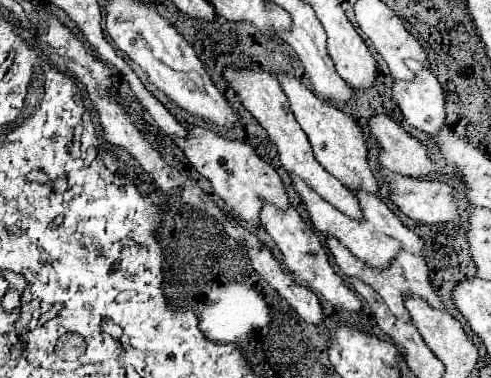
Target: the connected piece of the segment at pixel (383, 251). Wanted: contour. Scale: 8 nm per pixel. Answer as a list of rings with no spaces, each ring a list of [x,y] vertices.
[[[290,174],[292,178],[292,184],[294,184],[294,190],[296,194],[302,198],[302,202],[306,204],[306,210],[308,210],[308,216],[310,216],[310,222],[314,224],[316,230],[324,232],[324,234],[332,234],[336,236],[356,258],[360,258],[362,262],[370,264],[370,266],[388,266],[388,262],[392,262],[392,258],[396,258],[396,254],[400,250],[412,250],[414,254],[420,254],[424,244],[422,240],[410,232],[400,220],[398,216],[376,196],[376,194],[370,194],[366,190],[352,190],[354,196],[358,198],[360,202],[360,208],[362,208],[362,220],[354,220],[346,214],[342,214],[338,208],[334,208],[332,204],[328,204],[320,194],[316,194],[302,178],[298,178],[296,174]]]

